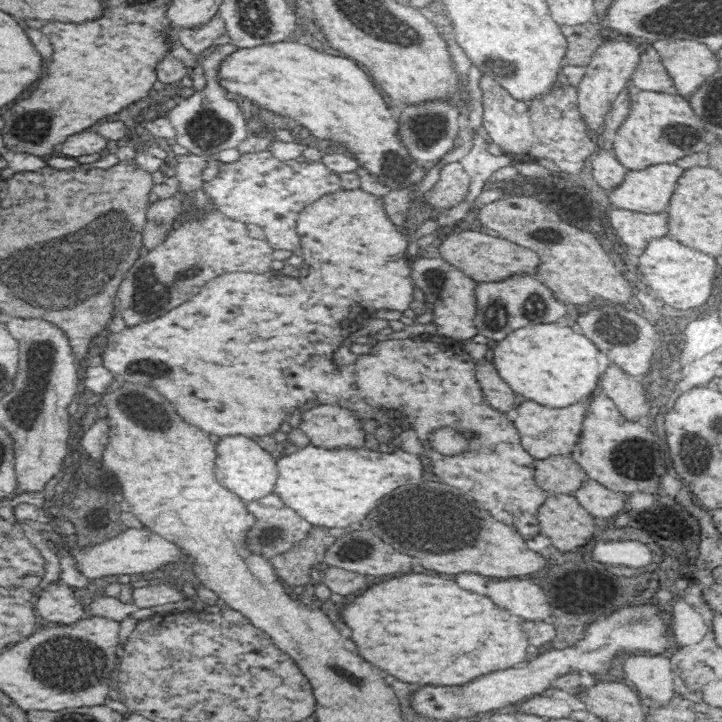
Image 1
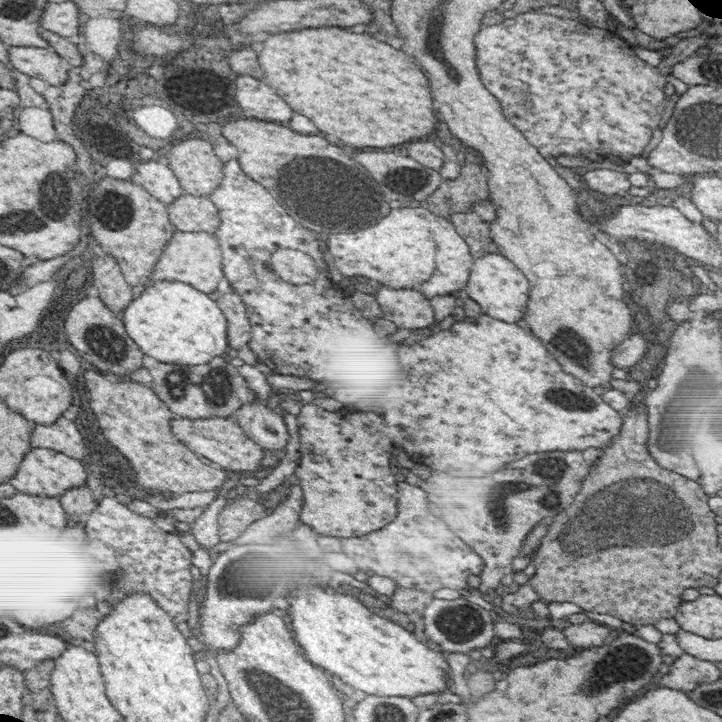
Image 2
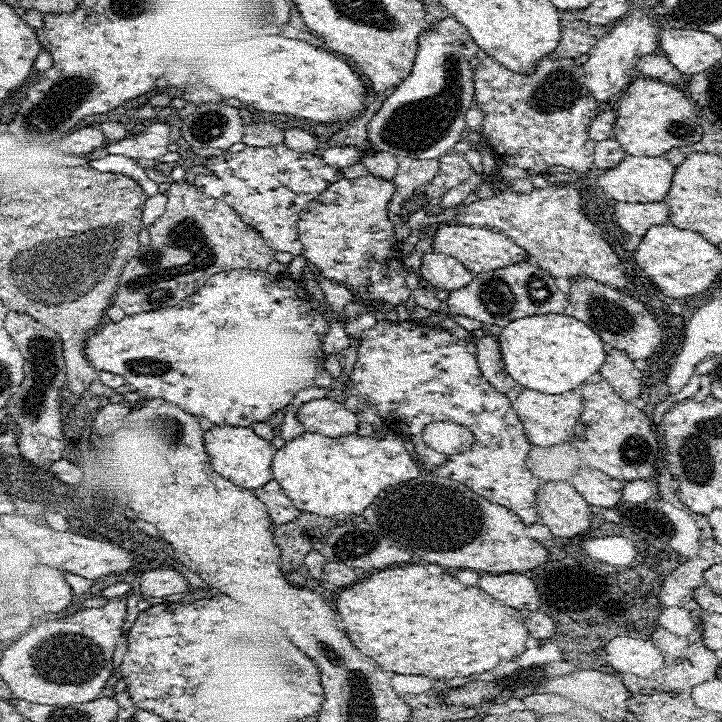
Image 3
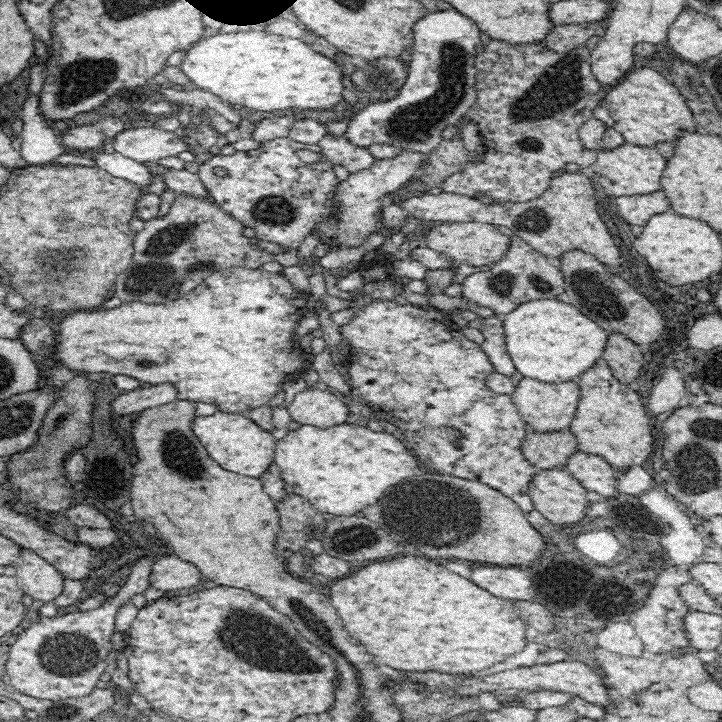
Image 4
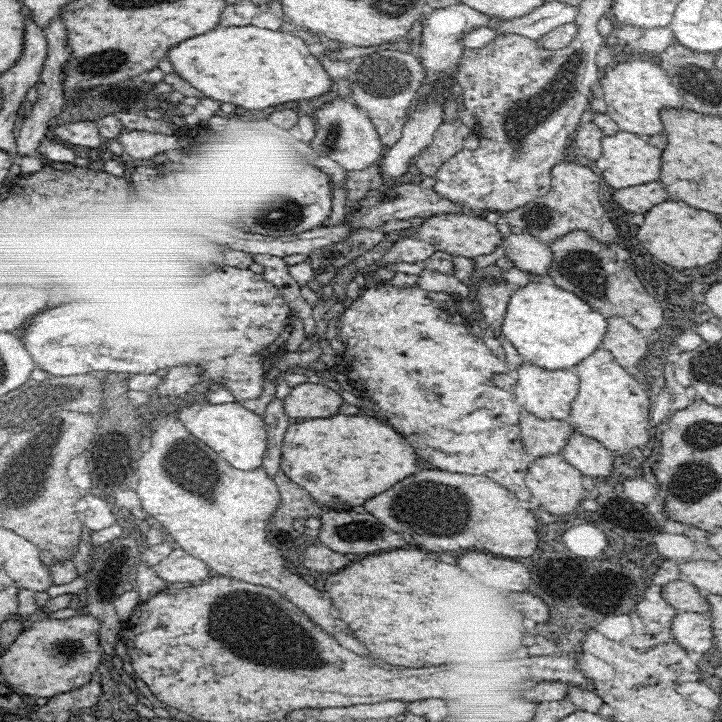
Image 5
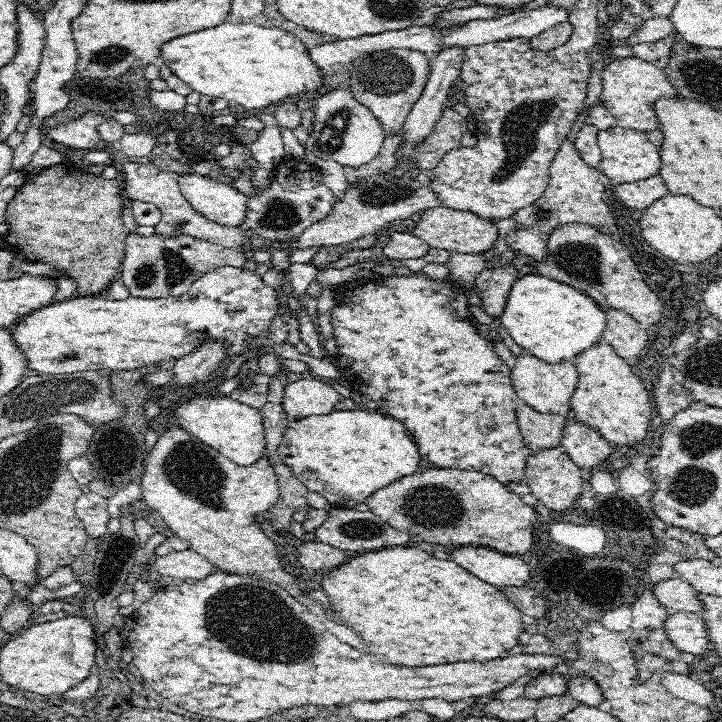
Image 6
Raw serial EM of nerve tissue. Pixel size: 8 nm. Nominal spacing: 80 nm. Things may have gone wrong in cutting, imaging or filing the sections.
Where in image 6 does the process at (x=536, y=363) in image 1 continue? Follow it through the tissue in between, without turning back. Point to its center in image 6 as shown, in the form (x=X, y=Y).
(x=555, y=321)

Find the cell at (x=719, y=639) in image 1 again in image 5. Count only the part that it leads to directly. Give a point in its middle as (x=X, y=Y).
(x=692, y=631)

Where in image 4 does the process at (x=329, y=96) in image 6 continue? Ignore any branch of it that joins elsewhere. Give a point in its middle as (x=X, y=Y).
(x=338, y=150)

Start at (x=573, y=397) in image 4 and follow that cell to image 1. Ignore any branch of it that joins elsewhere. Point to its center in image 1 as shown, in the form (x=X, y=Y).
(x=545, y=431)

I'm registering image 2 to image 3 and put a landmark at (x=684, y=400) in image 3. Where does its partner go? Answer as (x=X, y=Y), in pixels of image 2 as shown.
(x=54, y=254)

